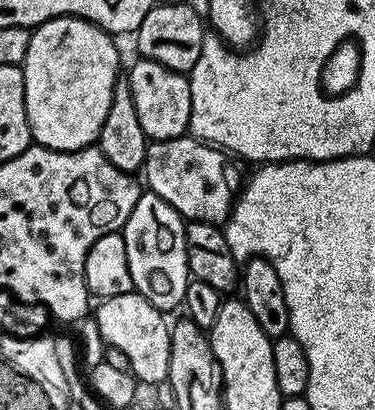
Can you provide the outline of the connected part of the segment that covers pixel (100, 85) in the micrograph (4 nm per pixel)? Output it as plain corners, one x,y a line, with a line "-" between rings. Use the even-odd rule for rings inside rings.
52,17
46,23
35,26
31,30
32,45
26,47
26,59
22,66
24,71
24,82
26,83
26,95
24,102
26,103
26,115
30,123
30,131
32,132
32,140
37,145
45,145
47,149
57,149
59,153
72,153
75,149
86,149
97,144
100,132
102,131
102,123
106,123
106,115
110,111
110,103
114,95
114,87
118,80
116,72
120,69
120,53
116,50
113,34
104,32
103,29
92,24
90,21
83,21
81,17

